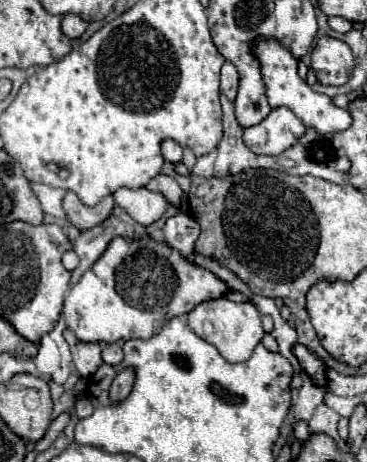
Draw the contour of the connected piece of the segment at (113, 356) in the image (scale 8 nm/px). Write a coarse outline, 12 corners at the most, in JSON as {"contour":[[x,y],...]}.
{"contour":[[108,344],[102,350],[106,364],[118,366],[124,358],[120,344]]}

